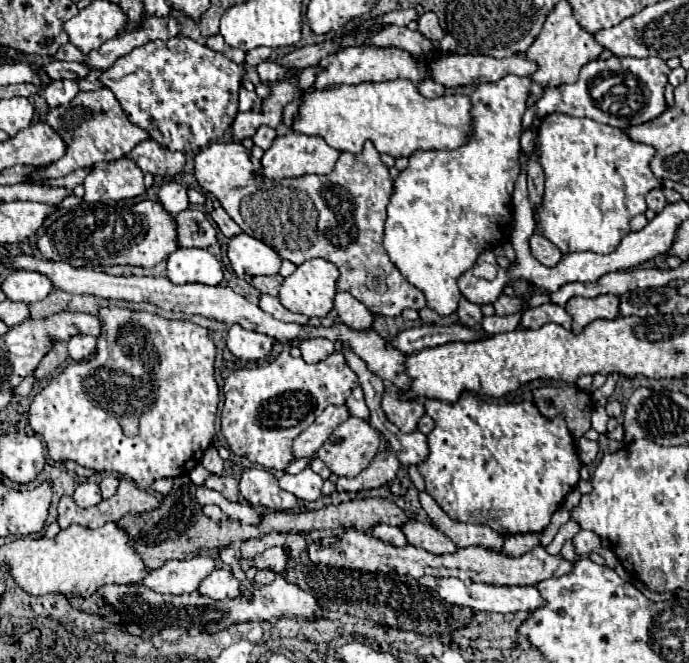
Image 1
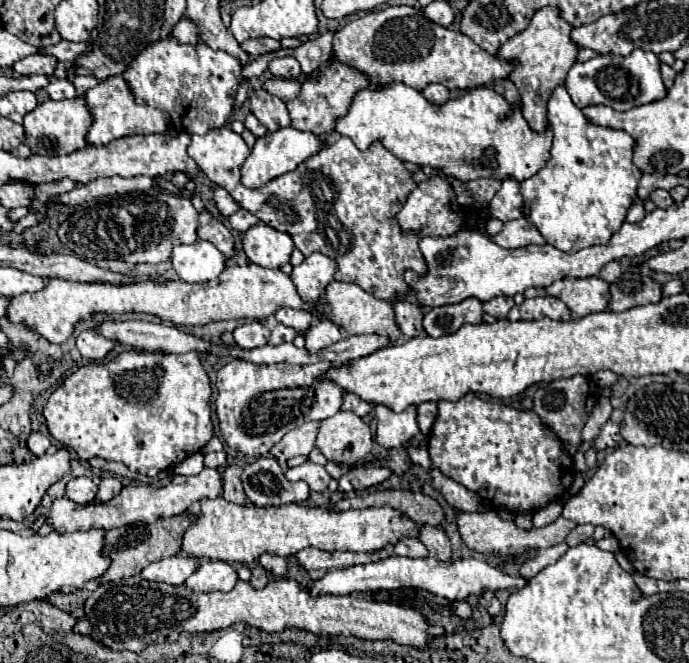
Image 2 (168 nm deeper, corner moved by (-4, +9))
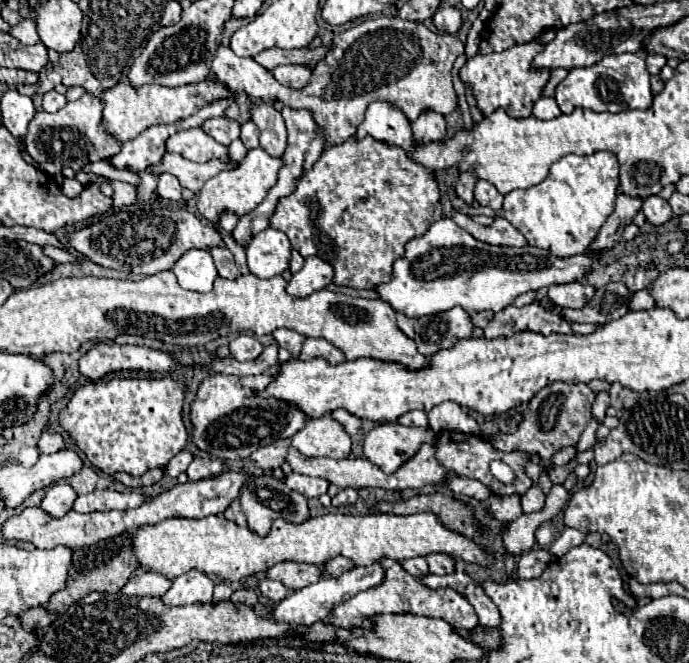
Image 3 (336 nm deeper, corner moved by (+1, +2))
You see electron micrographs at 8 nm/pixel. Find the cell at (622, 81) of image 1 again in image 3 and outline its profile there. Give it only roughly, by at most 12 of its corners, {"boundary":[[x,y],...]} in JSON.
{"boundary":[[643,54],[605,56],[573,68],[555,90],[573,108],[649,108]]}

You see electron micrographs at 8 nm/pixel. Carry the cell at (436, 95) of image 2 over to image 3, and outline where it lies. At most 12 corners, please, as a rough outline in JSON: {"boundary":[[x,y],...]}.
{"boundary":[[423,112],[411,126],[413,144],[445,138],[445,118]]}

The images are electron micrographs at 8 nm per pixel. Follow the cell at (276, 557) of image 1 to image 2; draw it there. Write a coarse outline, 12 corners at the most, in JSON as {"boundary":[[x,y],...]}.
{"boundary":[[264,553],[260,565],[272,577],[284,577],[286,559]]}

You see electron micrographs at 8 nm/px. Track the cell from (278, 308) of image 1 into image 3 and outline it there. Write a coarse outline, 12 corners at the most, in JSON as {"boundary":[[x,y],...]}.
{"boundary":[[289,328],[273,332],[277,344],[299,356],[305,336]]}

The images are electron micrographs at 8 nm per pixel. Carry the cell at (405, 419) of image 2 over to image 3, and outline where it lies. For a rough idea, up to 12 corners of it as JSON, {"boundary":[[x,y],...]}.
{"boundary":[[395,422],[375,426],[363,454],[397,472],[437,432]]}

